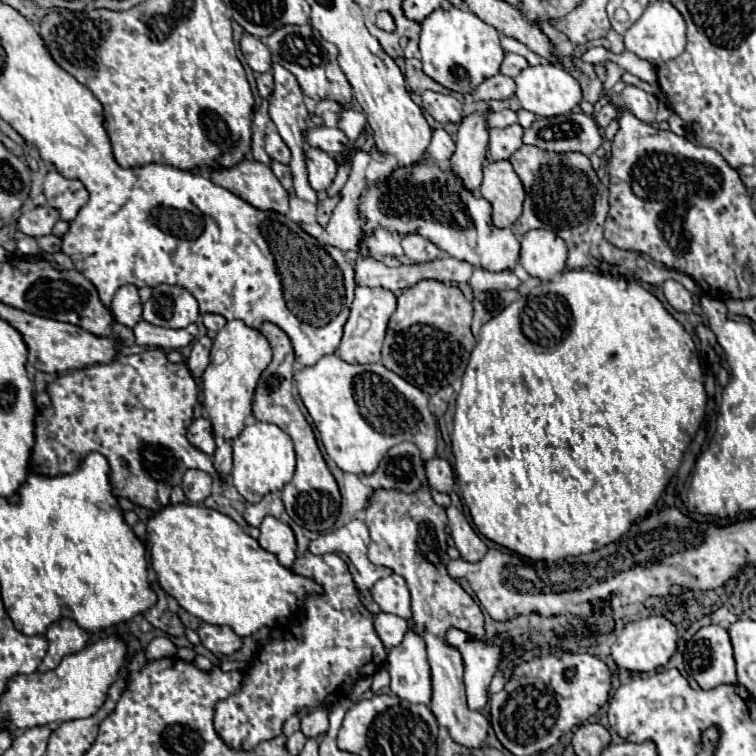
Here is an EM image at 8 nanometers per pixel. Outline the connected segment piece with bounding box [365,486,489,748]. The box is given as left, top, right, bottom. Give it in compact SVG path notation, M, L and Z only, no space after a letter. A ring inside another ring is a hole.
M419 486L415 492L407 494L401 490L377 488L369 496L365 524L369 528L369 560L391 568L395 574L403 576L411 592L411 608L417 634L423 634L427 644L427 656L431 664L433 678L433 700L431 712L445 726L451 738L469 748L481 748L489 722L481 712L469 710L463 686L463 658L457 648L449 646L445 634L449 628L463 630L473 638L483 638L483 612L477 602L447 574L447 534L445 534L445 508L433 502L427 486Z

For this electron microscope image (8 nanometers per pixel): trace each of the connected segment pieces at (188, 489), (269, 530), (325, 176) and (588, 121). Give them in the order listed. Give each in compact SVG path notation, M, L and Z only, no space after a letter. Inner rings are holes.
M187 470L183 474L181 488L191 502L201 504L211 494L211 486L213 486L213 478L203 470Z
M265 516L261 526L261 536L259 536L259 546L271 554L277 556L277 560L285 566L291 568L295 560L295 534L293 530L277 520L275 516Z
M305 146L305 164L307 164L307 180L311 188L317 192L327 190L337 174L335 160L319 148Z
M563 114L563 116L553 116L553 118L541 118L533 122L529 128L523 132L523 144L537 146L547 152L583 152L583 154L593 154L601 146L603 138L599 134L599 128L595 120L587 114ZM545 126L551 126L553 130L553 140L541 140L537 132Z

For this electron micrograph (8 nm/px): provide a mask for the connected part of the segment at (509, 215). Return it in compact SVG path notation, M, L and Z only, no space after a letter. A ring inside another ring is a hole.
M509 160L483 166L483 182L479 194L493 206L493 222L499 228L511 226L521 216L525 190Z

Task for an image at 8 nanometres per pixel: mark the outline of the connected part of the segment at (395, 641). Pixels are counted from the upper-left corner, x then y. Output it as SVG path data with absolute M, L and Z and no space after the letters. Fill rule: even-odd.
M380 612L375 616L374 626L380 640L383 640L383 644L385 644L385 648L389 650L402 642L408 629L408 622L399 616ZM379 620L381 622L385 620L385 624L379 624Z

